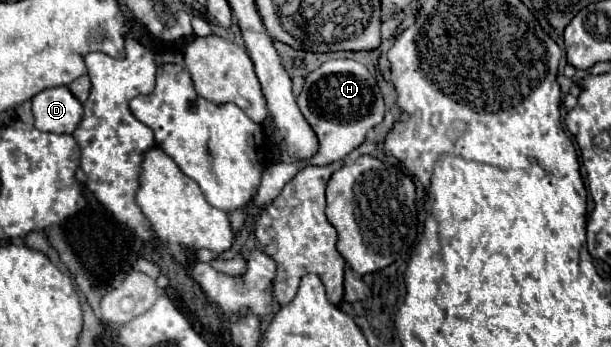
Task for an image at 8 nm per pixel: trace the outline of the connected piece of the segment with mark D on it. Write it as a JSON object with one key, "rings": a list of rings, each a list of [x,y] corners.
{"rings":[[[51,87],[31,99],[35,127],[49,133],[73,133],[83,117],[83,105],[65,87]]]}

